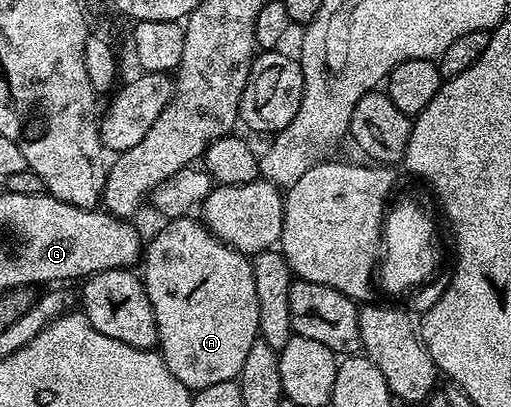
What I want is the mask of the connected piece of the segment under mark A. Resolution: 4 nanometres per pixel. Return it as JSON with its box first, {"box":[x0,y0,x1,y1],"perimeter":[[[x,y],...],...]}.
{"box":[142,215,260,390],"perimeter":[[[187,215],[180,216],[176,220],[168,220],[165,223],[165,228],[149,244],[147,241],[142,252],[142,265],[144,264],[142,279],[158,326],[160,357],[166,362],[170,374],[174,374],[174,378],[178,378],[178,382],[182,382],[182,386],[186,386],[189,390],[199,390],[206,386],[214,386],[214,382],[226,382],[227,380],[236,380],[239,377],[242,366],[246,363],[246,353],[250,351],[250,346],[254,346],[254,342],[260,335],[260,327],[258,326],[258,294],[254,286],[254,270],[252,269],[251,259],[238,249],[231,248],[229,244],[223,244],[204,227],[199,219],[192,219],[191,215]]]}

